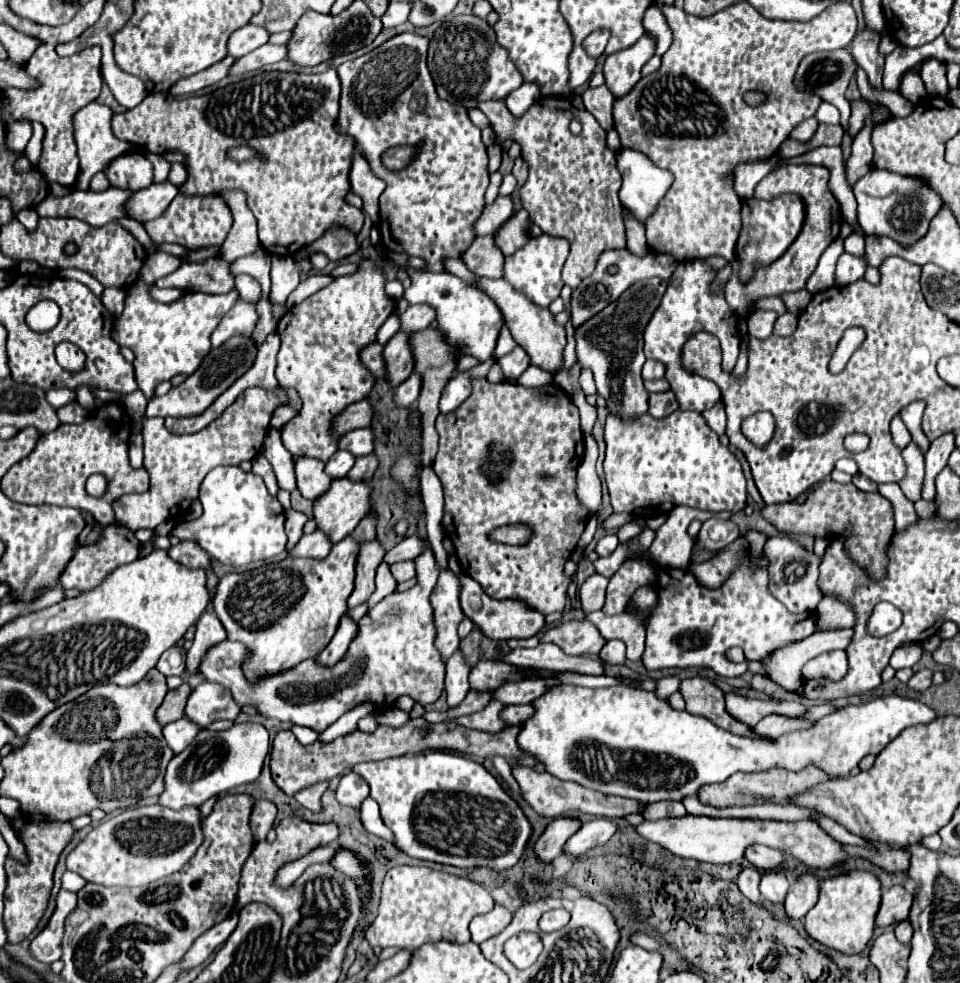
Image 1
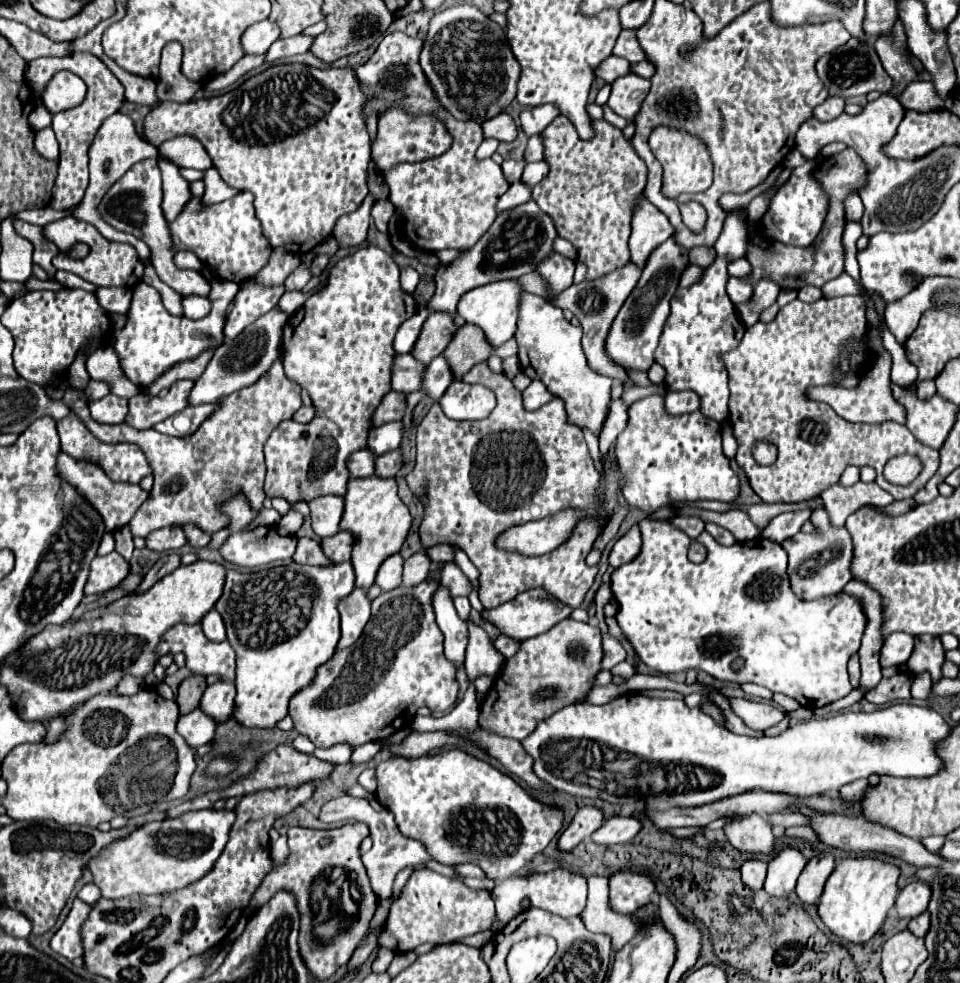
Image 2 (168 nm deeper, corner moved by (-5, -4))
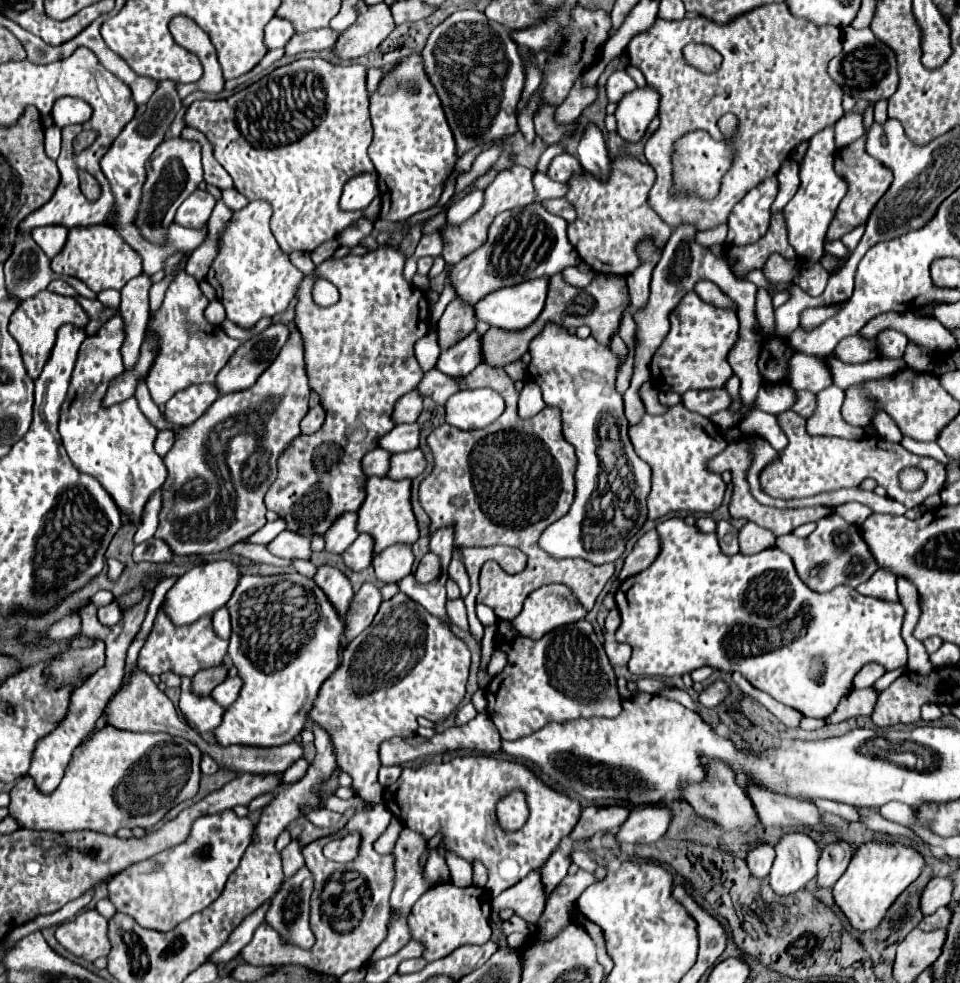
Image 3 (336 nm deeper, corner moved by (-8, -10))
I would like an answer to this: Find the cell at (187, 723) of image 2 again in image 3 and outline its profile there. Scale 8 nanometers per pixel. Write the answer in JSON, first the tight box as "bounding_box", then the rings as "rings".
{"bounding_box":[180,678,224,732],"rings":[[[182,678],[182,696],[180,696],[180,710],[188,726],[196,732],[214,732],[222,720],[224,710],[216,706],[212,698],[198,698],[190,692],[190,678]]]}

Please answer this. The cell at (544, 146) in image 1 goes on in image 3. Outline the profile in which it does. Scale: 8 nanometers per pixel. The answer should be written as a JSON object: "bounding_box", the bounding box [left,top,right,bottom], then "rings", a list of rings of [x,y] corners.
{"bounding_box":[564,150,672,276],"rings":[[[620,150],[620,154],[612,158],[608,180],[598,180],[590,176],[588,170],[582,170],[566,182],[568,194],[564,198],[576,208],[576,220],[568,224],[568,240],[594,272],[628,276],[640,266],[640,260],[634,252],[638,240],[650,236],[660,246],[668,242],[672,228],[664,224],[660,216],[646,204],[654,178],[656,174],[650,164],[642,164],[632,154]]]}

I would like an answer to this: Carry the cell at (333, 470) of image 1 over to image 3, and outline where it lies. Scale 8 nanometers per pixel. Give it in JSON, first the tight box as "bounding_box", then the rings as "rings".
{"bounding_box":[362,448,390,476],"rings":[[[374,448],[362,458],[362,470],[366,476],[386,476],[390,468],[390,454],[382,448]]]}

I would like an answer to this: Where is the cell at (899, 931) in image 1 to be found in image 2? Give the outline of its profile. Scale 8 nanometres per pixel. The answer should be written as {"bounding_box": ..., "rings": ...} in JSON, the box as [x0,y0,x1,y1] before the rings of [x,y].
{"bounding_box":[909,912,931,936],"rings":[[[923,912],[921,916],[917,916],[917,918],[913,918],[911,922],[909,922],[909,930],[915,934],[915,936],[925,936],[927,934],[927,930],[929,930],[929,924],[931,924],[931,916],[929,916],[929,912]]]}

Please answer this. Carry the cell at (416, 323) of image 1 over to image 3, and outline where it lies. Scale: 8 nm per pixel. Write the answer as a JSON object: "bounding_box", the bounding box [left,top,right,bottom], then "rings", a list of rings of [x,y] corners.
{"bounding_box":[450,202,580,306],"rings":[[[532,202],[520,210],[508,210],[494,218],[488,240],[450,270],[450,284],[456,296],[468,306],[474,306],[486,294],[504,286],[514,286],[532,278],[554,276],[566,266],[578,266],[580,256],[566,238],[566,222],[548,214],[540,202]]]}

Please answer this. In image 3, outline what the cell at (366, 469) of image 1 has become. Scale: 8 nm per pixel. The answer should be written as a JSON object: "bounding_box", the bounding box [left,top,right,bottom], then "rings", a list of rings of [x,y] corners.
{"bounding_box":[388,450,426,480],"rings":[[[408,450],[408,452],[400,452],[394,454],[390,458],[390,470],[388,470],[388,478],[392,480],[402,480],[402,478],[416,478],[418,474],[422,474],[426,462],[424,462],[424,454],[422,450]]]}

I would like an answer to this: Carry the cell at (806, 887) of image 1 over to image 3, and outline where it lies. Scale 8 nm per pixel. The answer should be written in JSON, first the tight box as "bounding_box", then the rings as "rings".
{"bounding_box":[816,842,852,888],"rings":[[[832,842],[824,846],[816,874],[818,888],[832,888],[848,868],[850,858],[852,858],[852,848],[846,842]]]}

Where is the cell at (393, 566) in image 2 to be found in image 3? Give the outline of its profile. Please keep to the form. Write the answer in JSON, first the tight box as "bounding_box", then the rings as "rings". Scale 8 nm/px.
{"bounding_box":[372,546,414,584],"rings":[[[392,546],[380,552],[380,556],[374,558],[372,566],[380,582],[398,584],[402,578],[406,578],[412,572],[412,562],[414,556],[410,546]]]}

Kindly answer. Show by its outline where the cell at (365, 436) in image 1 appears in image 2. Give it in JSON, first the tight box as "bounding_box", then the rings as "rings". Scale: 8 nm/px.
{"bounding_box":[367,422,403,456],"rings":[[[389,422],[379,428],[371,428],[367,448],[373,450],[377,456],[397,450],[403,438],[403,422]]]}

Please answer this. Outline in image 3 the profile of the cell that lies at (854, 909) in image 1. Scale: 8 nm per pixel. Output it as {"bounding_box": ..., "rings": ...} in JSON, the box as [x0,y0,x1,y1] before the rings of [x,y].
{"bounding_box":[832,842,924,932],"rings":[[[868,842],[856,850],[852,862],[848,864],[848,870],[840,876],[840,880],[832,888],[834,902],[848,918],[854,930],[860,932],[874,930],[878,922],[884,920],[888,906],[892,906],[894,898],[898,898],[914,882],[922,866],[924,866],[922,854],[910,846]]]}

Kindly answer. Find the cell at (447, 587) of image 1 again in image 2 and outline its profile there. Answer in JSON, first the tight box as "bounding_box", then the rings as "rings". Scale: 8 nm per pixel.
{"bounding_box":[443,562,471,596],"rings":[[[447,562],[443,568],[443,584],[449,588],[451,596],[467,596],[471,592],[471,584],[467,576],[455,562]]]}

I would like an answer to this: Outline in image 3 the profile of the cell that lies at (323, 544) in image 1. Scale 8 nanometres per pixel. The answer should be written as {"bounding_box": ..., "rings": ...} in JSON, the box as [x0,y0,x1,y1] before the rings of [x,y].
{"bounding_box":[342,534,372,570],"rings":[[[360,534],[356,538],[356,542],[352,542],[352,546],[342,554],[344,564],[350,570],[364,570],[372,564],[372,538],[368,534]]]}

